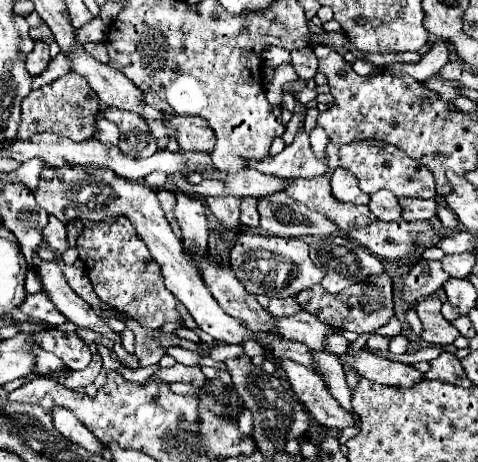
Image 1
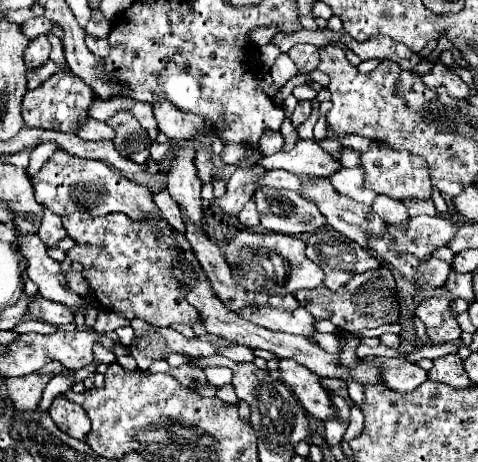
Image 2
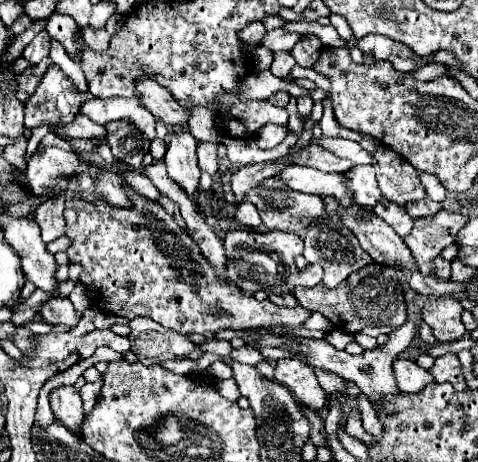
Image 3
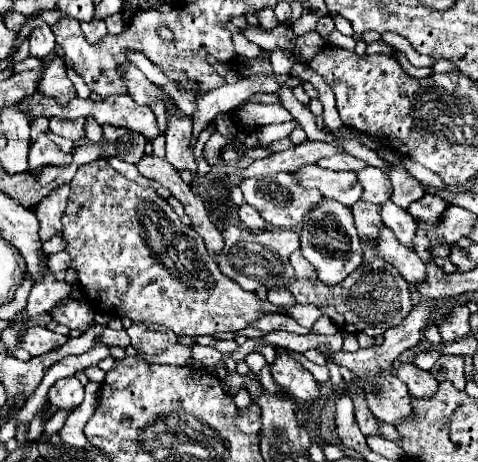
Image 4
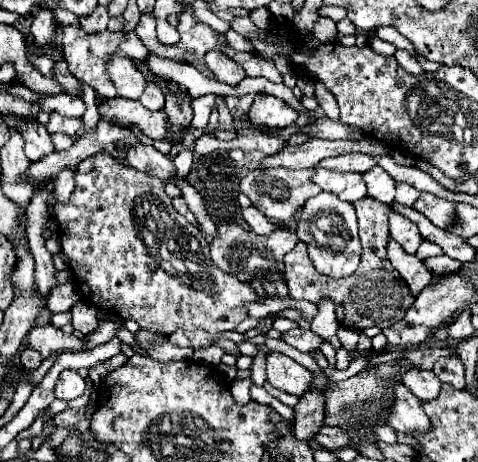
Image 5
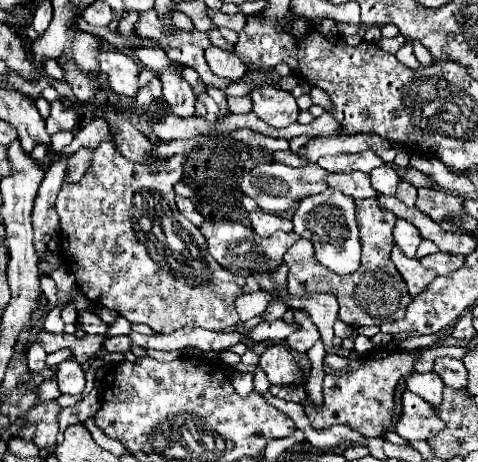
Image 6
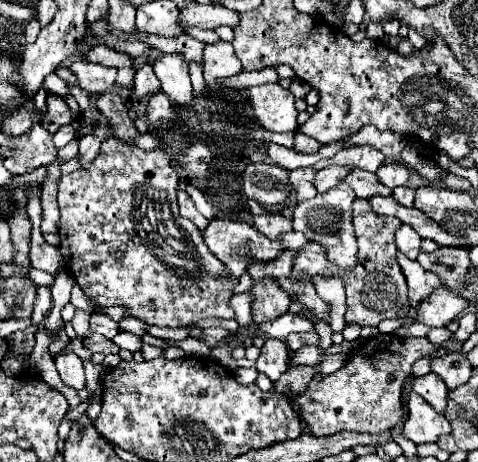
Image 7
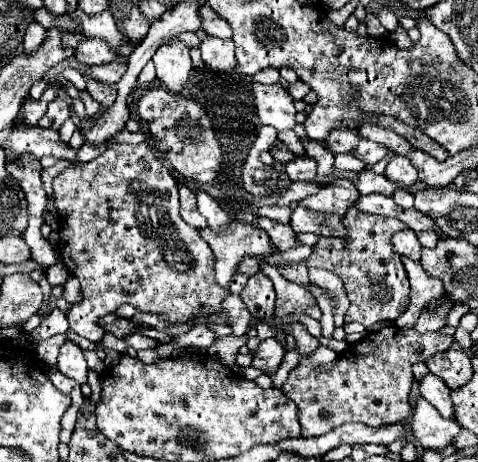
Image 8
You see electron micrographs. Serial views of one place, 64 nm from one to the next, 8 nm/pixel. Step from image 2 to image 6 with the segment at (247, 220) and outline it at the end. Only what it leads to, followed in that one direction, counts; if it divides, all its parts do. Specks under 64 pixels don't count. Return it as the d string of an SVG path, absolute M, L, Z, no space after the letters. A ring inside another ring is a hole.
M254 210L248 214L250 222L252 222L252 230L260 236L272 236L276 230L284 230L284 232L290 232L292 230L292 222L282 218L282 216L272 216L272 214L266 214L262 210Z

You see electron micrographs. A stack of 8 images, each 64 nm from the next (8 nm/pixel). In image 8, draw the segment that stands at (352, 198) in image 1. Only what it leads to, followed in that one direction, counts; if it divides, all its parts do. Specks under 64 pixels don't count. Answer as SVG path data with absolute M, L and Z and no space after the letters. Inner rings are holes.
M396 156L392 162L388 162L388 166L384 170L384 176L388 176L388 180L392 180L400 186L412 186L412 184L418 182L416 168L404 156Z

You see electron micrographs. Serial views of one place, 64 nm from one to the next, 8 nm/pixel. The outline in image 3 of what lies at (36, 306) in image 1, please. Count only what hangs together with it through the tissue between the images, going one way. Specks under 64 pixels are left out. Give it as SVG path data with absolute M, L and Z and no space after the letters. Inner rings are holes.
M50 298L42 304L42 308L38 308L38 314L48 322L48 324L66 324L70 328L74 328L78 324L78 316L74 312L74 306L68 298Z

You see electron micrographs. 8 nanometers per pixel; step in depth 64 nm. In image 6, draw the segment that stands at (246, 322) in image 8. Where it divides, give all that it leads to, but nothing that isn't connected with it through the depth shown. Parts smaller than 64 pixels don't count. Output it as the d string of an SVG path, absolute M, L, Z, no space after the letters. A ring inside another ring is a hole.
M256 292L256 294L244 294L236 300L236 308L240 312L240 320L252 320L254 316L262 316L264 310L268 308L268 304L272 304L272 300L282 300L280 296L272 296L268 292Z

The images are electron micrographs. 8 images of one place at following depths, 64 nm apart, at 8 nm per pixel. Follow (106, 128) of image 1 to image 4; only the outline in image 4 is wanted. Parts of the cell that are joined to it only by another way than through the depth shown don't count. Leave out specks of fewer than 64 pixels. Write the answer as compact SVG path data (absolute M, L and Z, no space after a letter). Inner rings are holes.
M52 117L49 119L49 131L64 136L68 140L82 140L86 138L86 118L76 118L76 120L62 120L62 118Z

